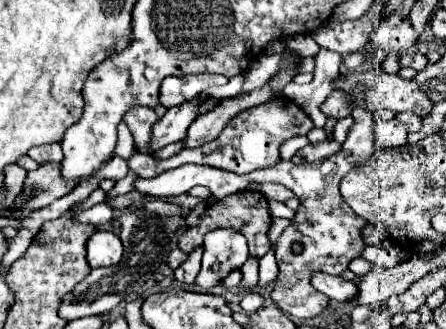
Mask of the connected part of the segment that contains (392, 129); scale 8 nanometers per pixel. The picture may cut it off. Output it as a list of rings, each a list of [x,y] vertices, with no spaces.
[[[398,118],[376,124],[378,148],[400,148],[406,144],[406,136],[408,136],[408,130]]]

